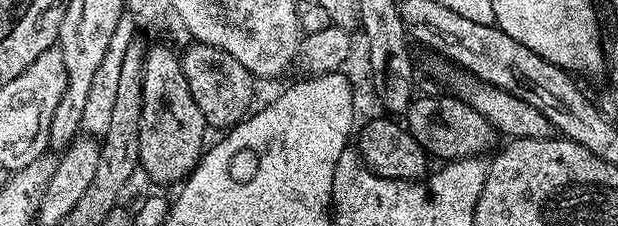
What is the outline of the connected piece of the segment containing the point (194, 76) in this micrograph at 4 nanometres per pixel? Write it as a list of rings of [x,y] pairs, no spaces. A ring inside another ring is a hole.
[[[196,42],[190,43],[190,45],[185,53],[183,51],[180,53],[179,59],[183,74],[187,78],[187,86],[191,86],[191,98],[195,98],[195,106],[199,106],[205,123],[210,129],[234,128],[240,120],[250,115],[251,109],[254,107],[255,77],[237,59],[231,58],[231,54],[227,54],[227,50],[219,50],[215,46]]]

